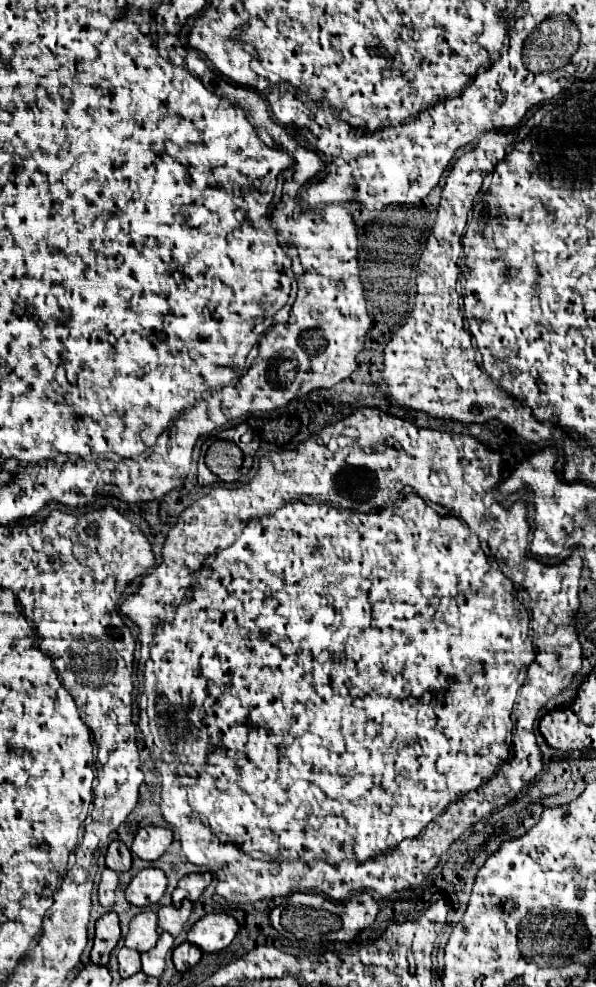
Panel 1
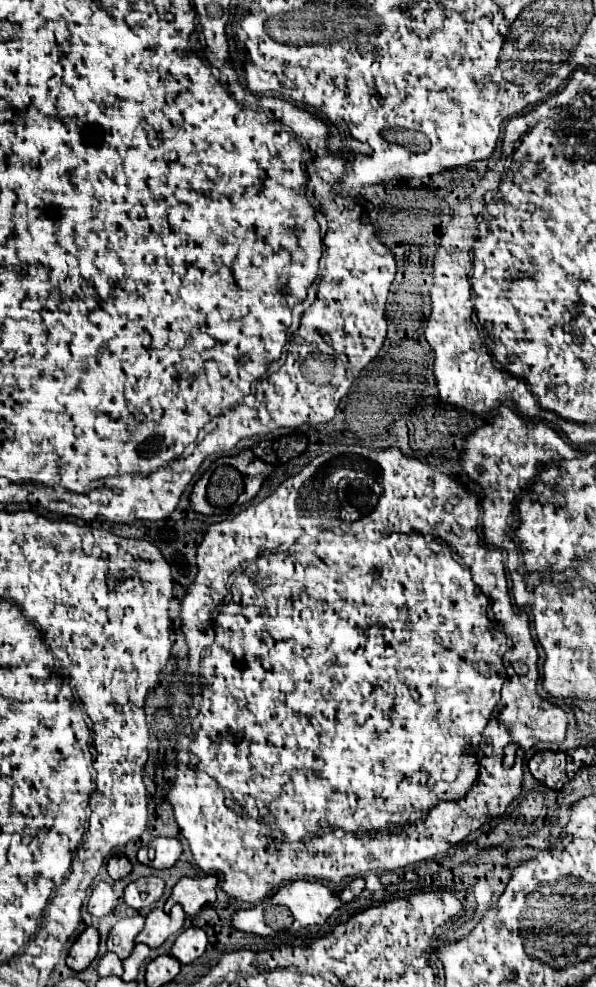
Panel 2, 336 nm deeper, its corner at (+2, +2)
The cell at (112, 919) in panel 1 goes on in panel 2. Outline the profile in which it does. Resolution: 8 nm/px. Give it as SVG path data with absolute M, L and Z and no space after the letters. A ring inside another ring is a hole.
M86 927L84 933L76 939L76 943L72 945L70 953L68 953L68 967L74 971L82 971L86 969L98 955L98 943L100 943L100 935L96 927Z

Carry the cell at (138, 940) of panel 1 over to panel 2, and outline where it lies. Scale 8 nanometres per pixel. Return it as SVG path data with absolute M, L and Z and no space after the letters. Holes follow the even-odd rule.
M140 915L120 919L108 935L108 951L116 953L120 959L130 957L130 953L134 951L134 945L136 945L134 937L142 931L142 927L144 927L144 917L140 917Z

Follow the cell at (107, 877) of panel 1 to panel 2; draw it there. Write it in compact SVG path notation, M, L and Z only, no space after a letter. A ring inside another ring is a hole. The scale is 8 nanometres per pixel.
M98 883L90 895L90 901L88 901L88 911L90 915L94 917L104 917L108 915L112 909L116 907L116 897L114 897L114 891L108 883Z

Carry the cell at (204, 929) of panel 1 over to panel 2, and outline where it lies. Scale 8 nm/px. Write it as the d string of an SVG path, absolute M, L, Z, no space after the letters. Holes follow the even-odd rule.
M190 927L190 929L186 929L184 933L178 935L178 939L174 941L170 953L172 953L180 963L186 965L186 963L196 961L196 959L204 953L206 945L208 945L208 935L206 935L206 931L200 929L200 927Z

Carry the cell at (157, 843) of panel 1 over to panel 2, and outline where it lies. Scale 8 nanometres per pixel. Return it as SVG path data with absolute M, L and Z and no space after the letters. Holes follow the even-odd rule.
M154 837L148 847L138 851L138 861L154 869L172 867L182 855L182 843L176 837ZM152 851L152 853L150 853Z

